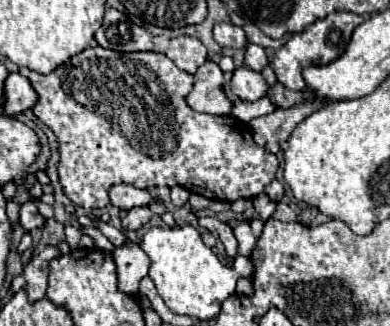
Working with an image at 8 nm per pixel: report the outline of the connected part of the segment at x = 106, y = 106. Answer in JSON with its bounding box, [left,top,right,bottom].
[22,46,278,208]

